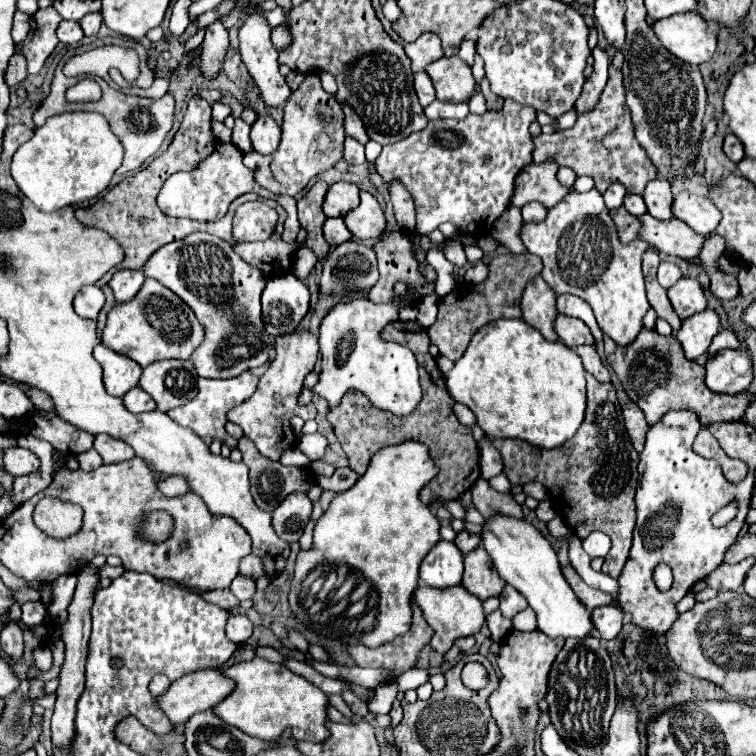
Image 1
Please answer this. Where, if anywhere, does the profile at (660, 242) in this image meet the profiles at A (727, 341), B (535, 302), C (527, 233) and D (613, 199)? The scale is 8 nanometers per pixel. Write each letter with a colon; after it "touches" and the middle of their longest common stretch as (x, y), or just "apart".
A: apart
B: apart
C: touches (644, 241)
D: apart

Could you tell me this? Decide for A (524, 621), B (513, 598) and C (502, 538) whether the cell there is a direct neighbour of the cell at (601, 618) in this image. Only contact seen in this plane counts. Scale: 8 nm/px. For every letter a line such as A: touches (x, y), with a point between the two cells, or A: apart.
A: apart
B: apart
C: touches (591, 623)

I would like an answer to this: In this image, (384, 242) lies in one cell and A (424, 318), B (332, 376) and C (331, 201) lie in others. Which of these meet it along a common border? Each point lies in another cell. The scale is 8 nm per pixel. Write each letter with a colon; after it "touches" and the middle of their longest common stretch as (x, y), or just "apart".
A: touches (425, 297)
B: touches (382, 303)
C: apart

